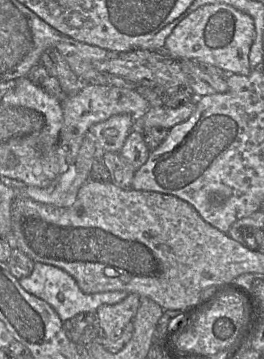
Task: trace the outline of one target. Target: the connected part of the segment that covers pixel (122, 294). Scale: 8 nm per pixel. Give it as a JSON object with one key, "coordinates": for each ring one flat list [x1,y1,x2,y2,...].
{"coordinates":[[35,262,32,273,27,277,19,279,19,282,27,292,43,299,51,305,63,322,82,312,96,312,102,305,119,303,129,294,126,291,108,291,93,294,84,293,69,273,54,265,41,262]]}

